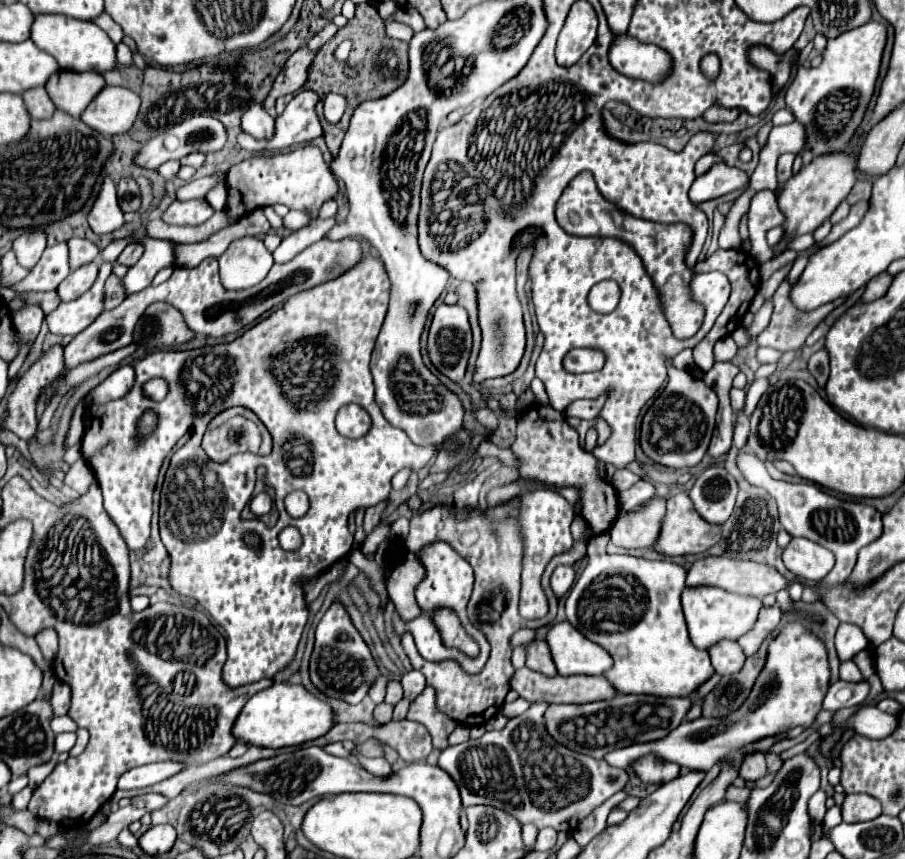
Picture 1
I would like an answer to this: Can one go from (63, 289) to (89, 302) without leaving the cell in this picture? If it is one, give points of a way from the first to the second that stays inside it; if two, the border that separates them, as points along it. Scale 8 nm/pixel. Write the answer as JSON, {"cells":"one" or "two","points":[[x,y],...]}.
{"cells":"two","points":[[62,302],[76,300],[92,288],[92,285],[94,285],[98,278],[101,267],[100,261]]}

